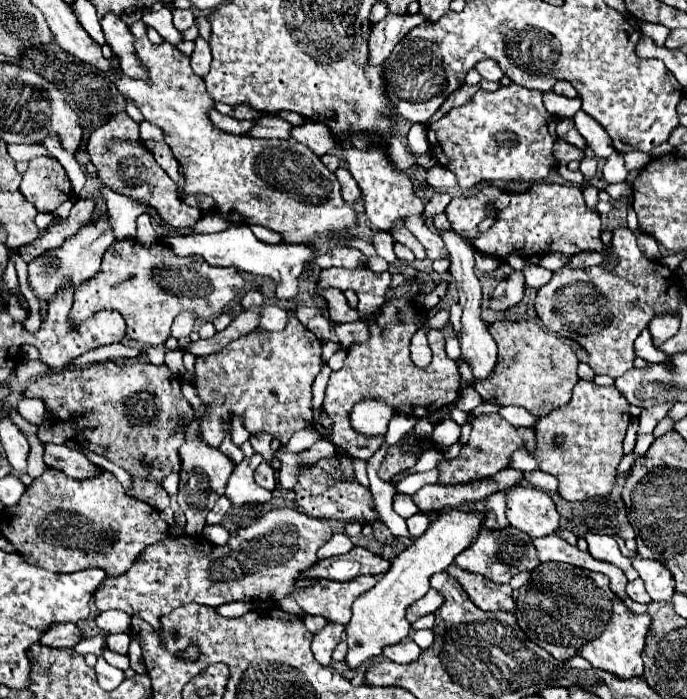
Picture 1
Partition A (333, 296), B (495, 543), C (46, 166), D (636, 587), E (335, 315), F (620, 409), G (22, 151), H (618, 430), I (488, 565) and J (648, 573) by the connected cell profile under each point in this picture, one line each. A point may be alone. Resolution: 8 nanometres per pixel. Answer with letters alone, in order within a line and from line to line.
A E
B I
C
D
F H
G
J

